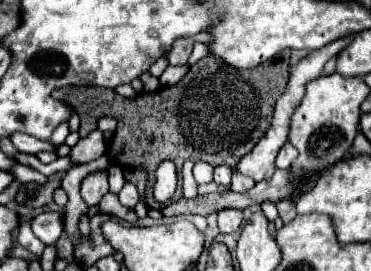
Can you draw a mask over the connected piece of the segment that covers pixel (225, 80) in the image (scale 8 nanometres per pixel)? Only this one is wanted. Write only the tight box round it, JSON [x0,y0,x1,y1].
[52,50,290,210]

